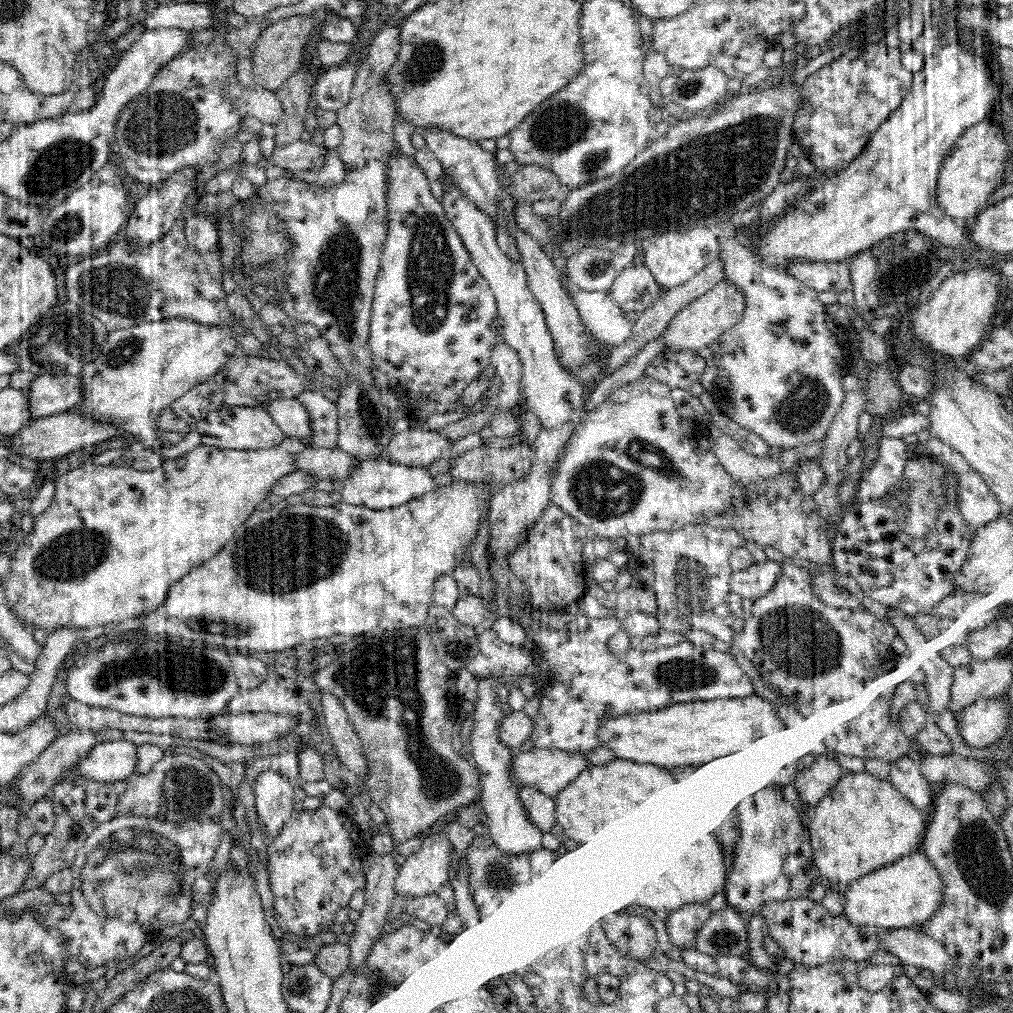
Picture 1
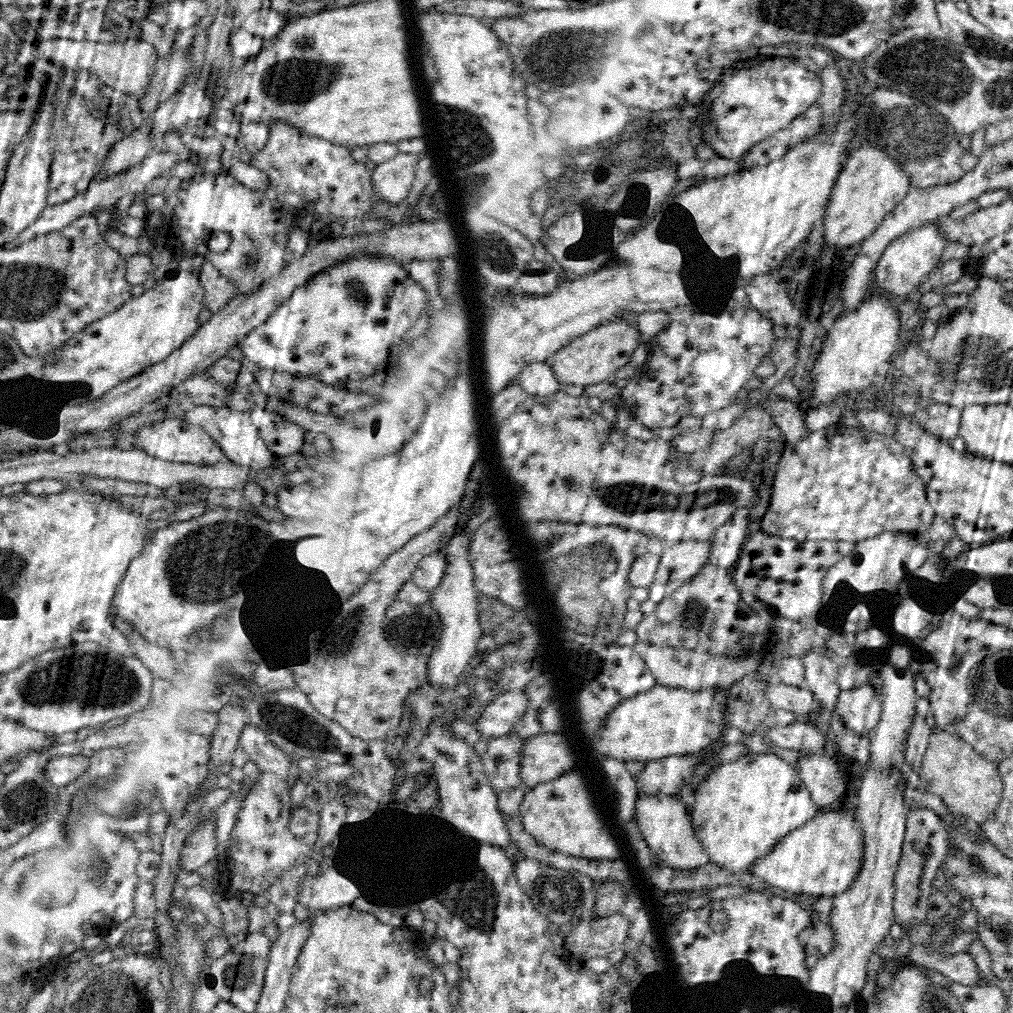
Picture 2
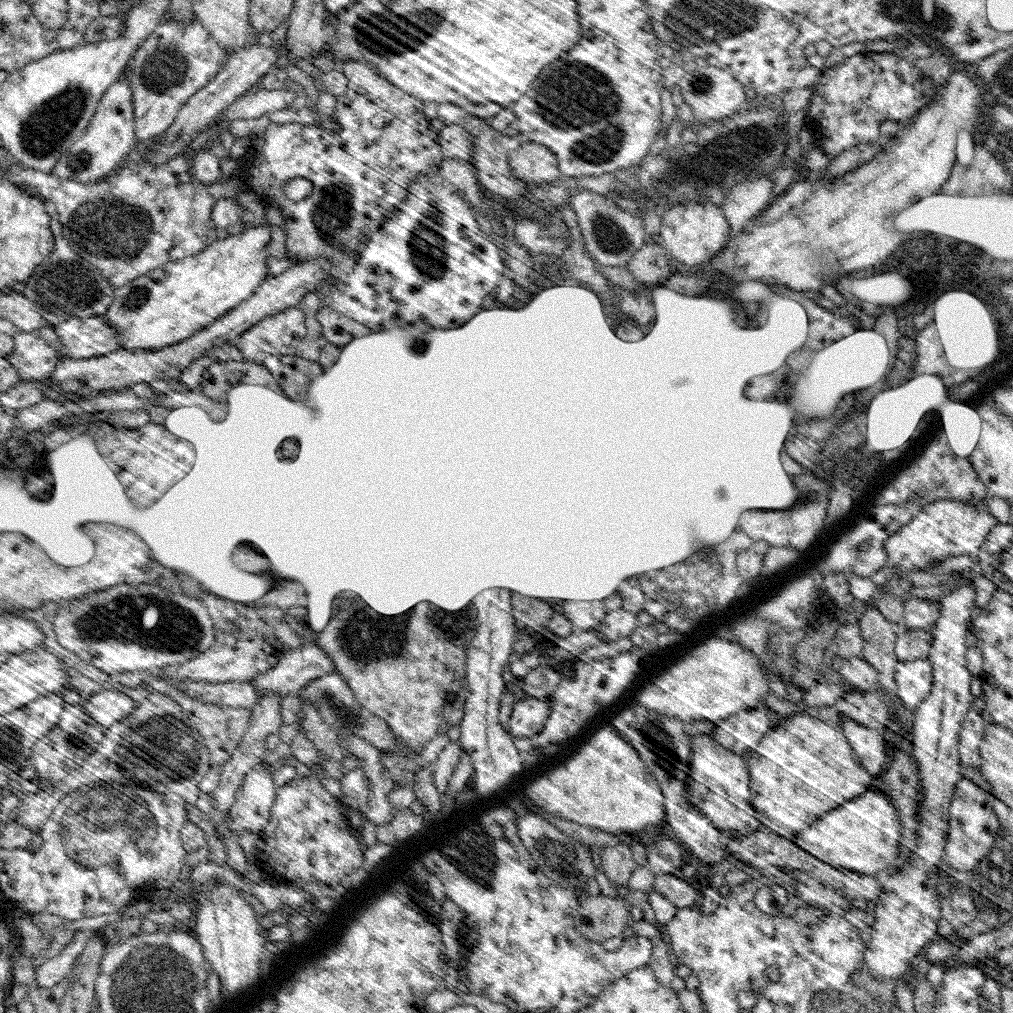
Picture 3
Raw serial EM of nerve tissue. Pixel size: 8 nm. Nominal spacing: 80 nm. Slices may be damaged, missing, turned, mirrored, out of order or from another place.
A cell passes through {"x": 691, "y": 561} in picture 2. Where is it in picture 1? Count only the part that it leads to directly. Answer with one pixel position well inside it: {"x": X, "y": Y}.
{"x": 750, "y": 585}

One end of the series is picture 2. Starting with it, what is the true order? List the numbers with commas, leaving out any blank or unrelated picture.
2, 3, 1

